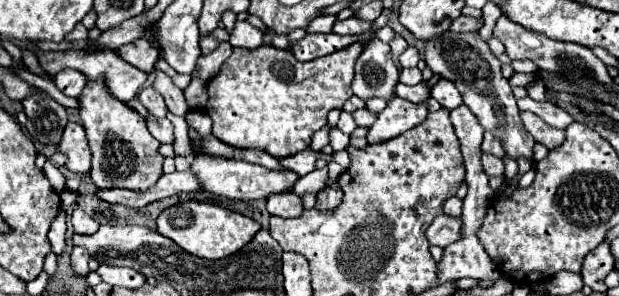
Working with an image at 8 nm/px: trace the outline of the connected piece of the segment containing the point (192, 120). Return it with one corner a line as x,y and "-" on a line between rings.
189,111
185,115
185,121
189,127
193,127
201,137
211,135
211,117
205,111

